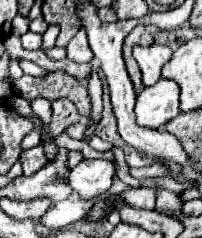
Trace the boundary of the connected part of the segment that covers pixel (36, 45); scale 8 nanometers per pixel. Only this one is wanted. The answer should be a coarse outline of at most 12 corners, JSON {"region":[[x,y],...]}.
{"region":[[28,31],[22,35],[24,49],[40,49],[42,35]]}

